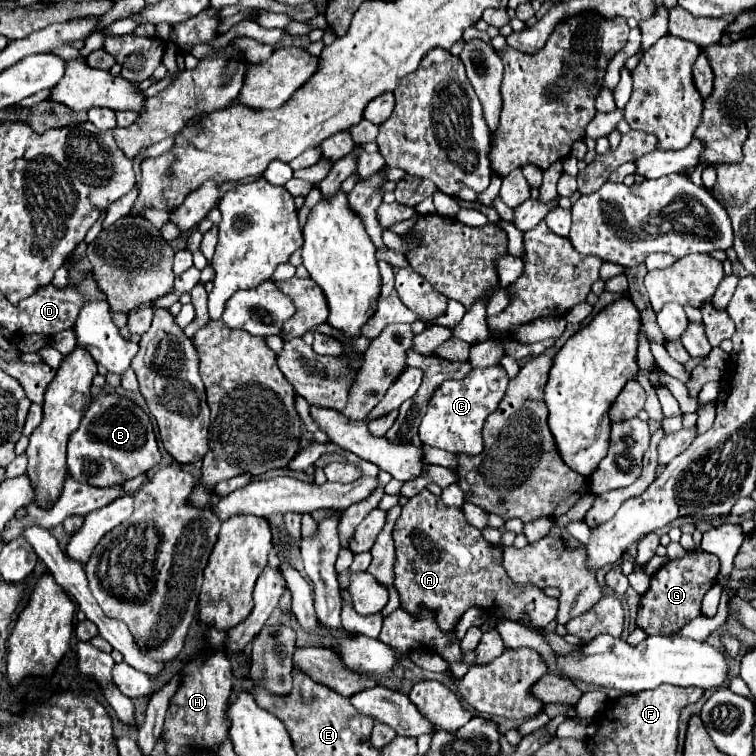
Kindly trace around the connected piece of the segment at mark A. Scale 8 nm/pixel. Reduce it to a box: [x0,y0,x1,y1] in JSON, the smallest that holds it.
[394,489,558,631]

